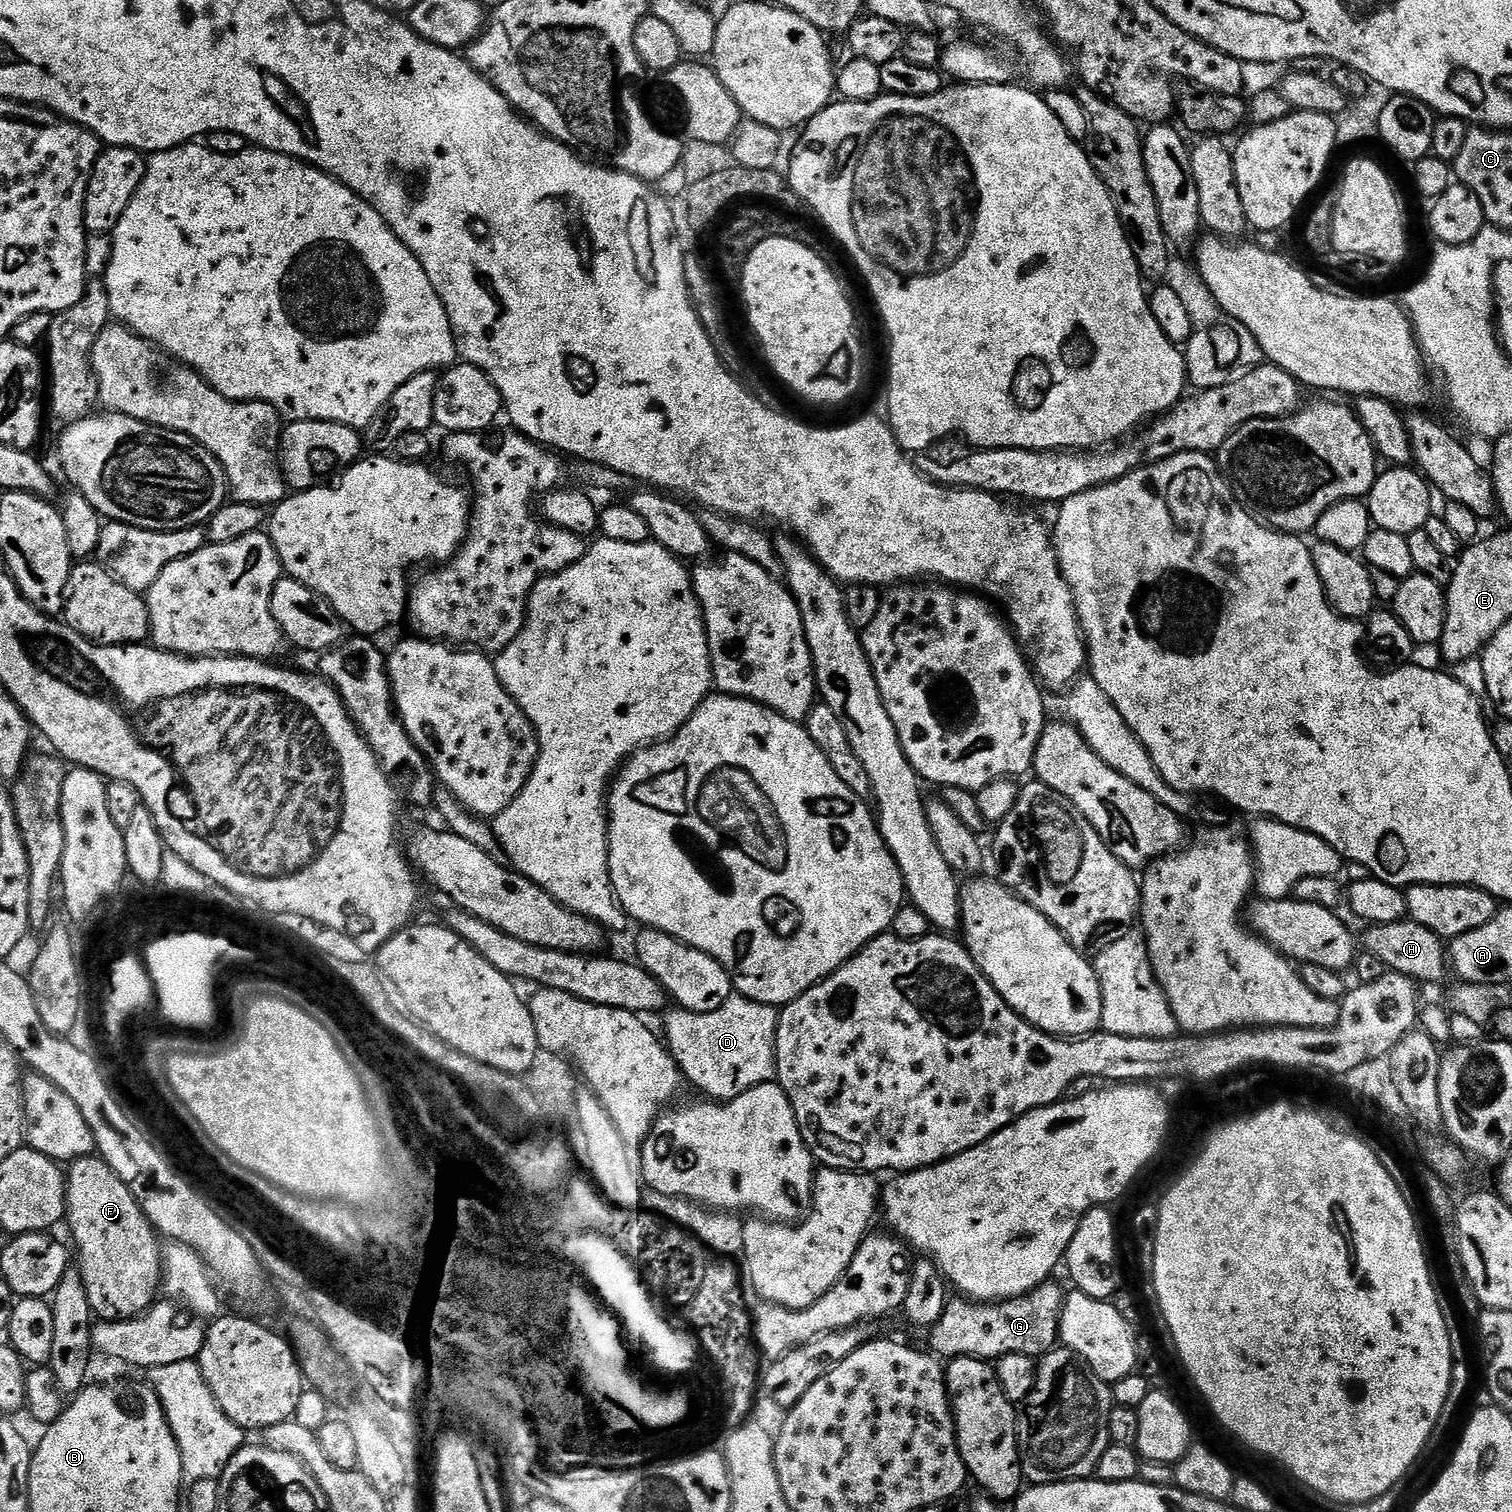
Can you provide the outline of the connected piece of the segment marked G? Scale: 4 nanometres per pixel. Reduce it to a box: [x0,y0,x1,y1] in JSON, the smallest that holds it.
[930,1282,1065,1362]

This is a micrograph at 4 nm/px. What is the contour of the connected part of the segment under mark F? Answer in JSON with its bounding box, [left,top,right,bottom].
[66,1155,158,1320]

